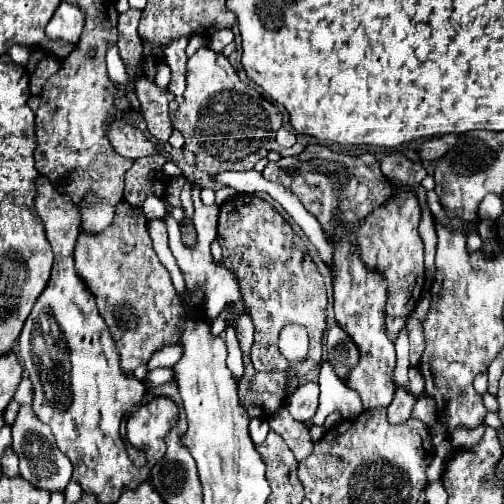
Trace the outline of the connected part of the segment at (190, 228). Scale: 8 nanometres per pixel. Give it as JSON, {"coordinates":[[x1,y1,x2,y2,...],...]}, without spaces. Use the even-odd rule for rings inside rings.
{"coordinates":[[190,219,182,221,182,241,184,245,194,245,196,243,196,231,194,231,194,225,190,223]]}

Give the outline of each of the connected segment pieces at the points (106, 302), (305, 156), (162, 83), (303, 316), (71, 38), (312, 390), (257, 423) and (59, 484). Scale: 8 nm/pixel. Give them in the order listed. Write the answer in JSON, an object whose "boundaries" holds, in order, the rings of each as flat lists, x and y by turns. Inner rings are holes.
{"boundaries":[[[122,199,114,207,112,225,100,233,80,231,74,249,76,271,96,297,100,315,120,351,124,371,134,371,138,365,148,363,160,347,178,343,186,319,170,273,156,257,146,223,142,209]],[[310,145,300,155,282,157,280,161,268,163,262,175,298,195,300,203,306,205,320,221,326,239,334,247,330,265,334,277,334,315,340,327,344,327,344,331,352,335,354,343,358,343,362,353,360,363,350,371,346,383,358,391,365,410,386,407,396,389,396,385,390,381,396,363,396,351,394,343,386,335,388,285,378,271,366,267,362,261,356,235,360,221,350,217,346,219,344,209,350,211,354,207,378,207,390,197,392,185,384,179,374,155,366,153,362,157,350,157,320,145]],[[166,63,156,65,156,69,158,69,158,73,156,73,156,85,158,85,162,91,166,91,168,85,170,85,170,69,168,69]],[[240,193,220,207,218,241,222,245,222,265,226,265,226,269,236,275,240,293,242,293,242,301,244,301,244,311,246,311,246,315,250,315,250,319,254,323,254,345,252,345,254,369,256,371,290,373,290,375,298,375,298,379,300,379,308,371,320,367,322,347,324,347,322,339,324,339,324,331,328,329,328,325,326,325,326,305,328,305,326,287,324,287,324,279,322,279,316,263,310,259,310,255,304,249,300,249,298,237,294,235,294,229,290,227,290,223,286,223,284,217,270,203,260,199,258,195],[288,323,300,323,300,325,306,325,306,329,308,329,310,351,308,351,306,359,302,359,302,361,290,363,278,351,278,333]],[[62,1,58,11,46,25,46,35,52,41,64,41,64,43,76,45,80,39,82,27,84,27,84,19,78,5]],[[300,383,294,395,288,397,286,409,296,421,310,421,318,409,318,383]],[[260,417,250,419,250,437,252,437,252,441,254,441,256,445,262,445,262,443,264,443,268,431,270,431,268,421,264,421,264,419,260,419]],[[22,405,18,411,18,417,12,425,12,437,14,437,14,453,20,459,20,475,28,479,34,487,46,489,46,491,64,491,68,481,72,479,72,463,70,459,56,447,54,435,50,427,46,427,34,413,32,405]]]}

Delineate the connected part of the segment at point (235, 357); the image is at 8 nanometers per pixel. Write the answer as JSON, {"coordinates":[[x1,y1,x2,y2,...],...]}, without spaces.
{"coordinates":[[232,323,226,325,226,345,228,345,228,369,232,371,234,379,240,381,244,375,244,363,242,363,242,349,238,345]]}

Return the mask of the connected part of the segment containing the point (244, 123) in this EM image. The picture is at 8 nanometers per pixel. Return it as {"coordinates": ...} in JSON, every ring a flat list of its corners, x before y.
{"coordinates":[[202,47,188,59,184,103,180,103,174,123,218,123,218,127,176,127,184,139,186,149,196,155,196,167,204,173,216,171,252,171,260,159,266,159,270,151,294,155,300,151,284,151,276,143,276,131,280,125,280,111,266,101,256,89,240,81,230,61,208,47]]}

